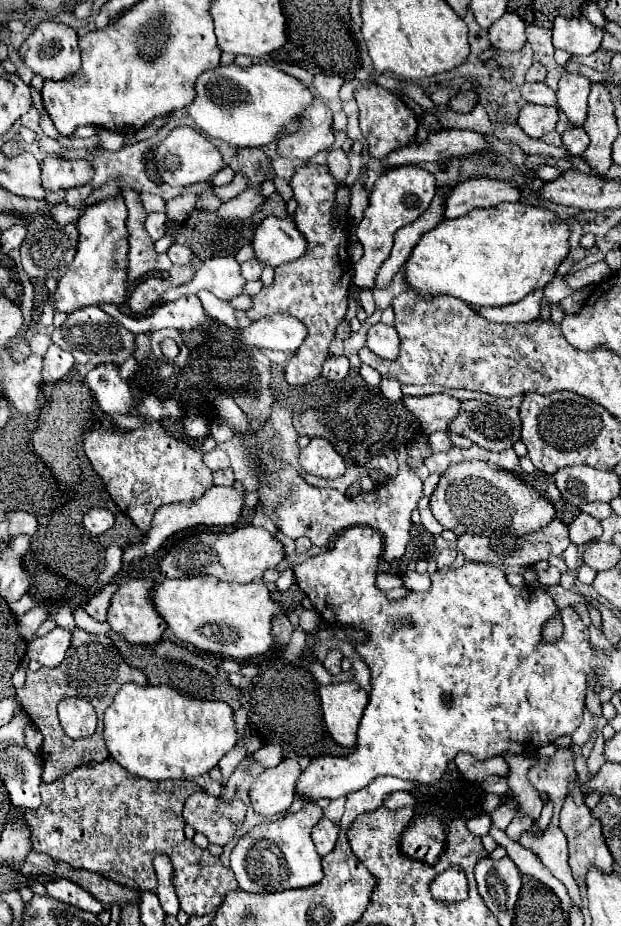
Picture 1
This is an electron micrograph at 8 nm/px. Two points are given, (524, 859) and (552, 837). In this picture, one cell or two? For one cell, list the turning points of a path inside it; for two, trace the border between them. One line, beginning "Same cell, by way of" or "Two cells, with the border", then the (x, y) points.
Two cells, with the border (517, 842), (539, 856), (541, 862), (567, 887), (573, 902)

